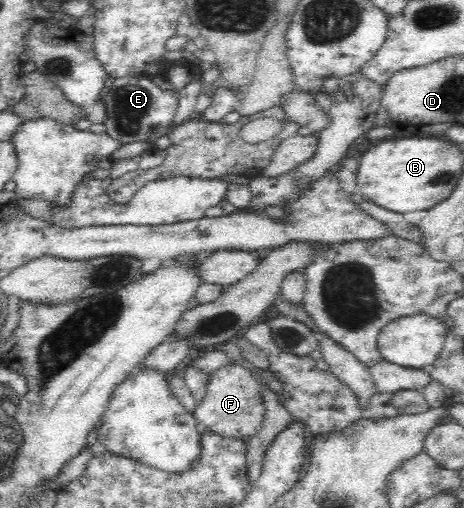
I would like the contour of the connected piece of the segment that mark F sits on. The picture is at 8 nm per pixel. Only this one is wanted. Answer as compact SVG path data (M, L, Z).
M232 362L208 374L207 389L202 402L192 411L200 429L208 429L221 436L235 436L243 440L255 436L263 421L263 400L259 383L245 367Z

